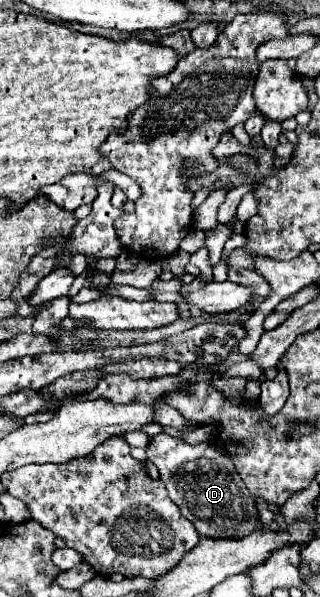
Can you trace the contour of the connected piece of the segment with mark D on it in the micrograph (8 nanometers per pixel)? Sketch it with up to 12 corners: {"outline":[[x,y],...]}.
{"outline":[[167,433],[147,447],[201,537],[259,529],[255,501],[219,443]]}

